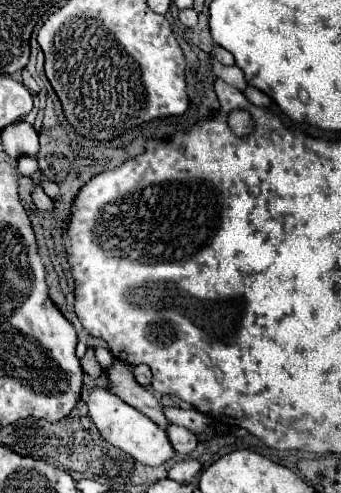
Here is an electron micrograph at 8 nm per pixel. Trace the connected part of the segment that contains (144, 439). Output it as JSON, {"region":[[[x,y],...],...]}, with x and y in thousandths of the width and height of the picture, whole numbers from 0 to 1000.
{"region":[[[249,787],[243,815],[255,819],[261,840],[267,840],[279,864],[290,868],[296,884],[320,901],[331,901],[331,905],[355,909],[361,917],[372,917],[378,925],[390,925],[402,937],[419,937],[431,945],[466,945],[466,941],[490,937],[496,929],[507,929],[513,913],[501,909],[501,897],[490,892],[484,872],[472,864],[460,864],[455,856],[443,856],[425,840],[408,840],[396,828],[384,828],[378,819],[349,811],[314,787]]]}

